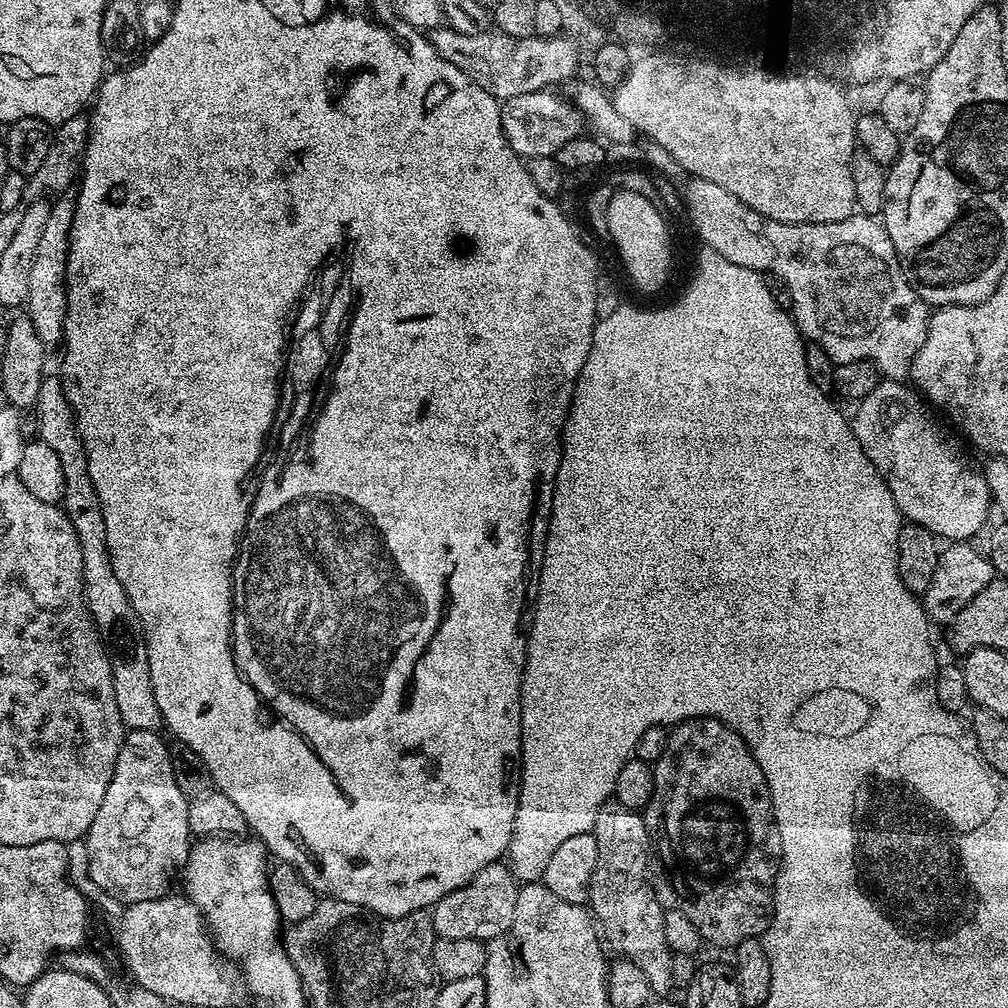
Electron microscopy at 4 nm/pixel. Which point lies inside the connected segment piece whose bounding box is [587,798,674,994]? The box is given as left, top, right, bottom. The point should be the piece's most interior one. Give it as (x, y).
(622, 900)

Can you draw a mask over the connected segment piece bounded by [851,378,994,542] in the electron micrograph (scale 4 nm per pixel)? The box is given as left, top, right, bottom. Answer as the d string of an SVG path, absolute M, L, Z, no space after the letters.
M881 379L880 385L866 398L855 405L856 420L851 421L852 432L858 438L866 458L883 478L901 517L909 524L917 524L930 530L944 542L968 542L980 531L985 531L988 511L993 511L992 496L984 481L983 471L972 464L956 449L956 444L936 425L936 420L927 412L925 401L907 383Z

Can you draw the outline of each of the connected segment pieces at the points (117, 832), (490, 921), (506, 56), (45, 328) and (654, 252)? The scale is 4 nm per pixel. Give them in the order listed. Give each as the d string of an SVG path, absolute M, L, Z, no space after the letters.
M156 730L125 731L122 750L118 750L118 762L114 762L114 774L110 786L106 786L106 798L90 822L88 835L82 842L86 846L90 878L112 896L113 901L124 900L125 905L134 902L150 902L169 895L172 879L181 875L183 866L194 843L188 821L189 797L178 790L174 782L174 766L170 766L169 741L160 737Z
M497 862L478 870L478 874L466 886L446 894L431 909L434 930L441 940L446 938L474 938L489 941L510 930L510 922L514 922L514 906L518 881L507 863Z
M449 26L431 29L430 39L434 50L458 66L482 90L503 102L515 95L530 94L532 91L545 91L550 84L560 84L563 80L571 81L576 72L577 49L573 47L567 35L551 37L538 35L508 36L499 30L489 30L480 34L462 34Z
M64 194L53 199L48 209L46 226L42 226L42 238L38 238L38 250L34 250L34 266L30 269L30 290L26 301L26 315L34 322L34 328L38 330L38 338L42 338L45 346L59 345L64 338L64 319L68 309L68 286L66 283L68 278L68 247L72 241L75 209L76 202L71 195Z
M621 188L613 191L610 210L606 210L607 239L612 240L632 284L644 292L656 292L668 280L672 268L672 236L659 212L657 201Z

